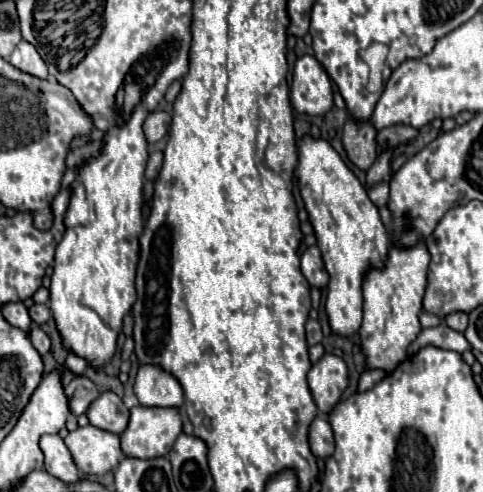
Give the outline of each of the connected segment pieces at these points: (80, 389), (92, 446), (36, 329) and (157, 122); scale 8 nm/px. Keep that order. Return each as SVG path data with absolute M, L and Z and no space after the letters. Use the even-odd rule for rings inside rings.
M85 375L75 377L75 379L65 387L65 393L69 395L69 407L71 407L71 413L73 413L73 415L85 413L87 407L91 405L91 401L99 397L97 385L95 385L89 377L85 377Z
M93 425L71 431L65 445L75 459L75 465L89 475L103 475L123 459L119 435Z
M34 325L32 327L29 337L32 345L41 355L44 355L50 351L50 338L38 325Z
M153 111L147 115L145 123L143 123L143 131L145 131L145 139L147 143L159 143L165 139L167 131L171 125L171 115L165 111Z

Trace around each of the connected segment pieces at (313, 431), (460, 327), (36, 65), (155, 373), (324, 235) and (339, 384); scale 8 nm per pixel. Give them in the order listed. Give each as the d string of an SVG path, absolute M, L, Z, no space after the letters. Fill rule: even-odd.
M317 417L311 423L309 443L311 443L311 451L315 457L319 457L319 459L331 457L331 451L335 451L335 439L331 435L331 425L327 423L327 419Z
M453 313L453 315L447 315L447 317L445 317L445 323L447 323L451 329L463 333L463 331L467 329L467 315L465 315L465 313Z
M21 41L15 47L15 51L9 57L9 63L23 73L29 73L29 75L39 77L39 79L47 79L47 67L45 67L43 59L39 57L37 49L27 41Z
M155 365L139 367L135 395L143 407L183 407L183 389L179 381Z
M305 137L299 143L299 167L295 173L329 273L325 303L329 325L335 335L357 333L363 315L363 279L371 269L383 269L387 265L391 247L389 233L381 223L377 207L367 197L365 187L327 141Z
M323 355L321 361L315 363L307 373L307 381L315 405L323 415L329 415L331 407L339 403L349 385L349 369L343 359L335 355Z

